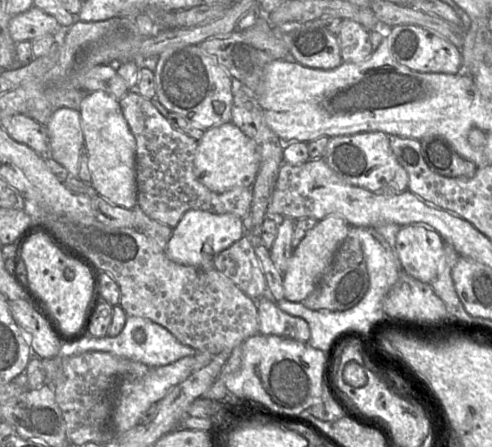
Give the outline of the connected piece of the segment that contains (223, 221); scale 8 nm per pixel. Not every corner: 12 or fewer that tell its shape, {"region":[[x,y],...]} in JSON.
{"region":[[189,210],[165,251],[175,263],[212,269],[245,234],[232,214]]}

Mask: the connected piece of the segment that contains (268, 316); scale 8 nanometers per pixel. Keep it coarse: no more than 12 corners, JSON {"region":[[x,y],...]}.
{"region":[[270,297],[255,301],[259,334],[308,343],[304,319],[281,311]]}

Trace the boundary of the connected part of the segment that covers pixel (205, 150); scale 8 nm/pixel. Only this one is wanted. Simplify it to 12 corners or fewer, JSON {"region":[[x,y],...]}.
{"region":[[231,122],[205,130],[194,173],[213,192],[252,187],[259,154]]}

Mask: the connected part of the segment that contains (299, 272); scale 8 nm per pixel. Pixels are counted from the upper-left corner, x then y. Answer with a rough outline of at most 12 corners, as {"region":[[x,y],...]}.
{"region":[[329,215],[307,232],[283,273],[284,298],[316,288],[350,225]]}

